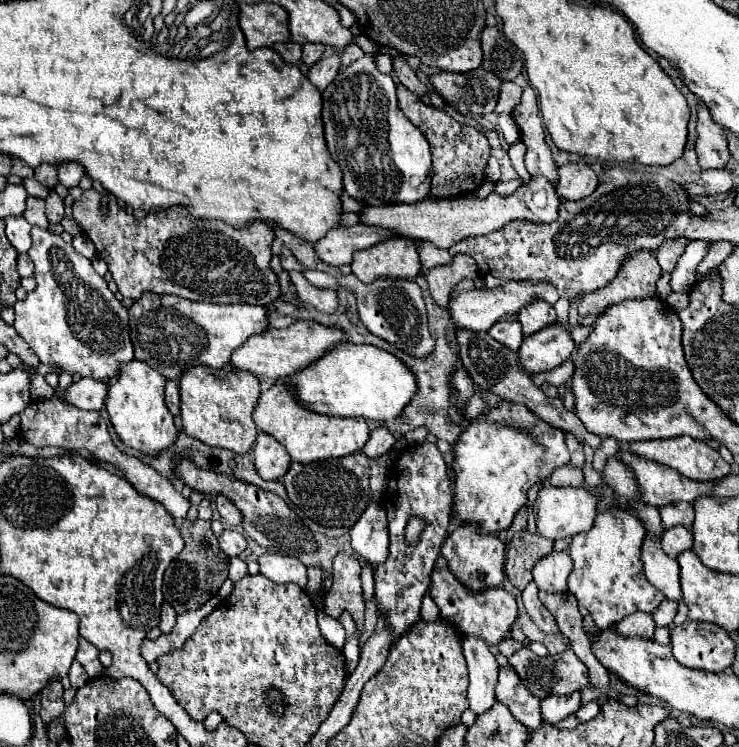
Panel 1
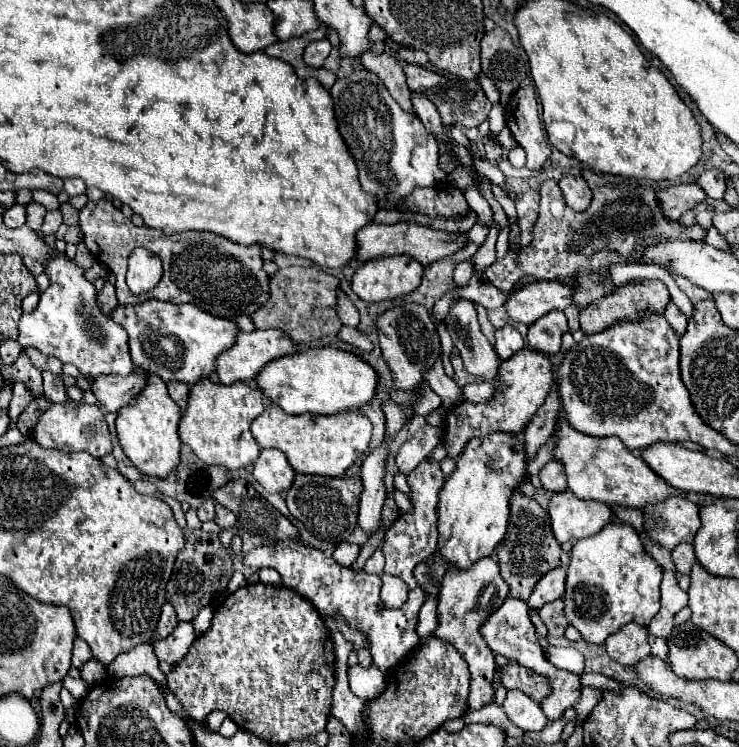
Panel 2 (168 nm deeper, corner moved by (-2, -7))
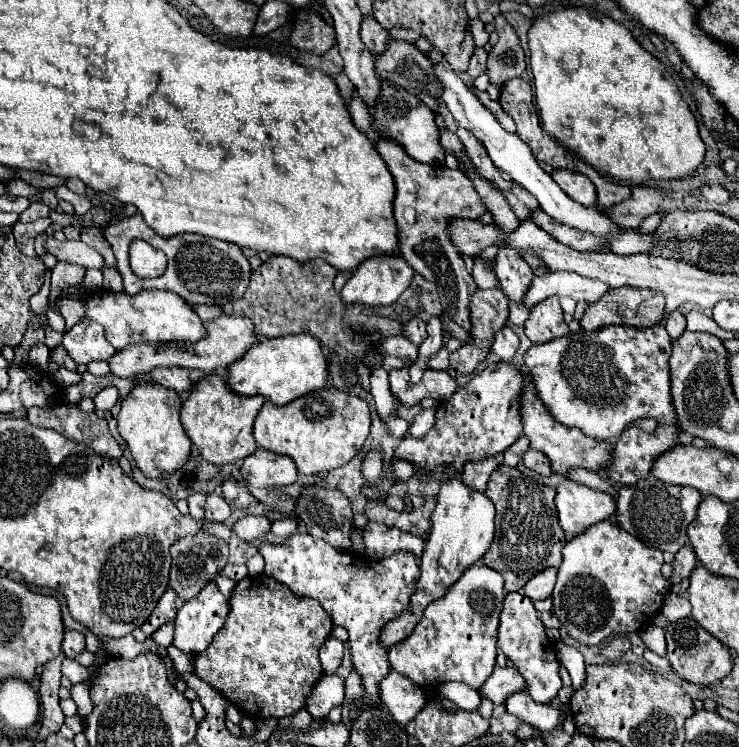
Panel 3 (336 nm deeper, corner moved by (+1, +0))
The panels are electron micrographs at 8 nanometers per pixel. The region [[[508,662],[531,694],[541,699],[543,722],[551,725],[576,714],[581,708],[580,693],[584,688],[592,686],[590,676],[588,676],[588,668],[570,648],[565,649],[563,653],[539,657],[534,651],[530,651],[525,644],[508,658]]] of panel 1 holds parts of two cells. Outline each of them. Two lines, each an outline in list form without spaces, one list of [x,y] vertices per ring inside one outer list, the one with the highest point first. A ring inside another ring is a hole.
[[[525,644],[524,647],[508,658],[508,662],[513,671],[516,671],[520,676],[524,686],[530,690],[533,696],[537,696],[540,699],[552,695],[568,695],[573,692],[582,692],[584,688],[592,686],[590,676],[588,676],[588,668],[570,648],[565,649],[563,653],[539,657],[536,656],[534,651],[530,651]]]
[[[581,692],[568,695],[552,695],[541,699],[541,713],[543,722],[554,725],[561,720],[572,717],[581,708]]]

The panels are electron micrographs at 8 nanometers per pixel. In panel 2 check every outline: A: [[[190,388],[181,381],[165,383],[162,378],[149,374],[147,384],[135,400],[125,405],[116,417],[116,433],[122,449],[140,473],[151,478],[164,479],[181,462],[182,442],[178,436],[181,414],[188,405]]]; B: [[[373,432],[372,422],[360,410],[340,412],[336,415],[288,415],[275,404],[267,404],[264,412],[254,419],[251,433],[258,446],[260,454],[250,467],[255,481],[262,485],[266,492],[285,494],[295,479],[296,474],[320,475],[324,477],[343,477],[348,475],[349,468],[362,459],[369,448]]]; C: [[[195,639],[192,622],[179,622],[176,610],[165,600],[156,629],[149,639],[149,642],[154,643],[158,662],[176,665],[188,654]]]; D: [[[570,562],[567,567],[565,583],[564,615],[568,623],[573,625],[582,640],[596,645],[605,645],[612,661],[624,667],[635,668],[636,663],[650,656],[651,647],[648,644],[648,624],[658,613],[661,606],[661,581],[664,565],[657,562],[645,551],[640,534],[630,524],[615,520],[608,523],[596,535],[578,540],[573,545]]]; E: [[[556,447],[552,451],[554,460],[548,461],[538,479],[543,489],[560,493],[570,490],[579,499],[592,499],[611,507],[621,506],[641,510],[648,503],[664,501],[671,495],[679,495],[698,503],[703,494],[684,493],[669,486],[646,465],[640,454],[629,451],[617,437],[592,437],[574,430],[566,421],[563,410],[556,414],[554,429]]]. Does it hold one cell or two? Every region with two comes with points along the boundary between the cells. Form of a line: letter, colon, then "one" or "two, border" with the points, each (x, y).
A: two, border (166, 383), (169, 397), (182, 412)
B: two, border (261, 448), (277, 448), (287, 458), (289, 464), (297, 473)
C: two, border (178, 621), (165, 637), (157, 639), (154, 643)
D: two, border (647, 628), (637, 622), (625, 622), (605, 640), (605, 644)
E: two, border (552, 460), (557, 461), (562, 466), (568, 489)

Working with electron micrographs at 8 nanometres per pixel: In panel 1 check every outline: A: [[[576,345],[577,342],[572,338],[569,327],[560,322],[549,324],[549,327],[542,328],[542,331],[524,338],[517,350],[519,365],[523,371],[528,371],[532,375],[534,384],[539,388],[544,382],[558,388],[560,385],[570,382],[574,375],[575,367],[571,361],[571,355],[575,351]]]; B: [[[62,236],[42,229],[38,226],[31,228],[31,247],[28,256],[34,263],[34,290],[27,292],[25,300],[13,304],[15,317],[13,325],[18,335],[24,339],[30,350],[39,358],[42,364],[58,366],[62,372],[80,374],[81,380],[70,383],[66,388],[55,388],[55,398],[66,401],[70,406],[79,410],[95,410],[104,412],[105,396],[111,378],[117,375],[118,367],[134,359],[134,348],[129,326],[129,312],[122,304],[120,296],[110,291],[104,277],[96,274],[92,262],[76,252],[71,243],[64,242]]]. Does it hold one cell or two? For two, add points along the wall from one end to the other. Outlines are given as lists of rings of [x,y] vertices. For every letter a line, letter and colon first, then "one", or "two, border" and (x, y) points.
A: two, border (570, 359), (563, 361), (554, 368), (536, 372), (532, 375)
B: two, border (82, 377), (87, 376), (108, 382)

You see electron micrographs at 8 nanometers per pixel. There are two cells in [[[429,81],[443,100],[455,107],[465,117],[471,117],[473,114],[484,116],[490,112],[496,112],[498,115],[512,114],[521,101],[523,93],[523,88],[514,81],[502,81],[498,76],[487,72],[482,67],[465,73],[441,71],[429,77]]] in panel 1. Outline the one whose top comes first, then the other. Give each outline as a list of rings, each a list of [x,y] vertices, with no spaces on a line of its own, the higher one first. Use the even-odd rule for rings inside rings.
[[[482,67],[465,73],[441,71],[429,81],[443,100],[465,117],[494,112],[503,83]]]
[[[503,81],[494,112],[498,115],[512,114],[522,99],[522,93],[523,88],[514,81]]]

